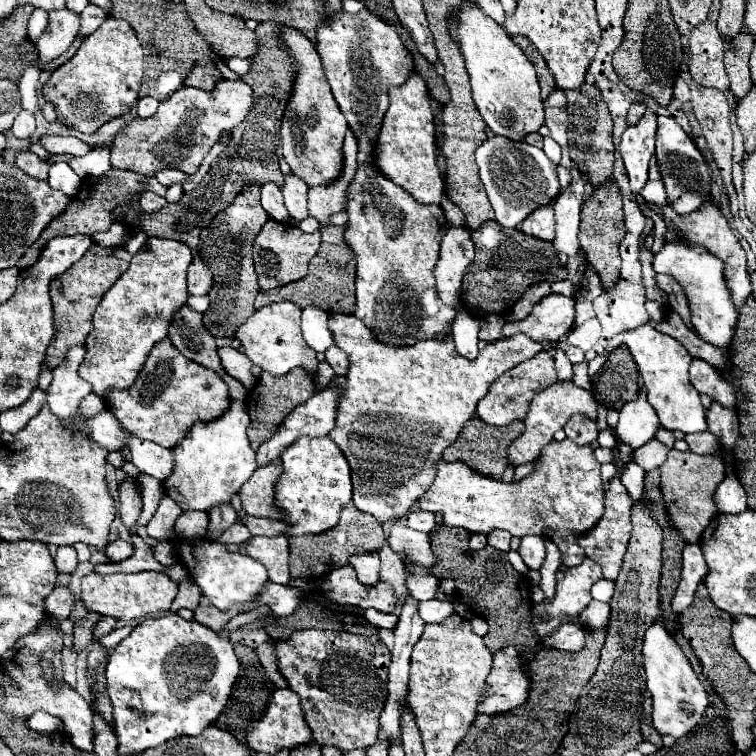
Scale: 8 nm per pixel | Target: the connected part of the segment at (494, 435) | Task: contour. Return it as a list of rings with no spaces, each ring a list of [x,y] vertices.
[[[477,417],[469,419],[465,423],[465,427],[461,429],[457,441],[445,449],[443,453],[443,461],[445,463],[453,463],[453,461],[463,461],[467,467],[471,467],[473,471],[493,477],[493,479],[501,479],[505,467],[507,467],[507,447],[525,431],[525,423],[523,421],[513,421],[511,425],[499,429],[499,427],[489,427],[483,425],[483,421],[479,421]]]

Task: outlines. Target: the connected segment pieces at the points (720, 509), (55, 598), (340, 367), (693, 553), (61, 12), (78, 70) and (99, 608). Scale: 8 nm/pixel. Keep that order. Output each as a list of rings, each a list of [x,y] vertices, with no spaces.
[[[735,475],[725,477],[725,481],[715,491],[717,513],[741,513],[747,509],[745,489],[739,485]]]
[[[57,585],[53,589],[53,593],[47,597],[45,607],[47,607],[47,613],[53,621],[63,621],[69,617],[73,603],[75,603],[75,597],[73,597],[69,585]]]
[[[335,345],[335,347],[331,347],[331,349],[327,349],[325,351],[325,357],[327,357],[327,363],[335,369],[335,375],[339,377],[339,375],[347,375],[347,369],[349,369],[349,359],[347,359],[347,355]]]
[[[689,543],[683,549],[683,567],[681,567],[681,581],[677,593],[673,597],[673,609],[687,609],[693,601],[697,585],[707,577],[709,567],[697,543]]]
[[[67,7],[49,11],[47,29],[35,41],[43,65],[69,49],[69,45],[79,33],[79,23],[81,23],[79,13]]]
[[[107,17],[103,25],[91,33],[79,51],[43,85],[43,97],[55,107],[57,119],[85,135],[93,135],[103,123],[127,115],[137,101],[143,79],[143,47],[131,25],[123,19]]]
[[[141,571],[141,573],[101,575],[92,572],[83,578],[81,603],[85,605],[87,611],[129,623],[145,615],[159,615],[169,611],[175,595],[177,595],[177,583],[167,573]]]

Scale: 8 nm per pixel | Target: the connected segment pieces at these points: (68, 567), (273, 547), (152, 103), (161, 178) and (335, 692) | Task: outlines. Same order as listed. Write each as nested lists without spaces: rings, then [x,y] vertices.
[[[61,545],[57,549],[55,565],[59,573],[73,573],[73,569],[77,567],[77,551],[71,545]]]
[[[285,535],[251,537],[245,543],[245,555],[259,561],[261,565],[265,565],[265,569],[269,573],[269,581],[281,583],[281,585],[289,583],[289,579],[291,579],[289,577],[289,567],[287,567],[289,545],[287,545]]]
[[[153,97],[139,99],[139,117],[151,117],[151,115],[155,115],[157,105],[159,105],[159,101],[153,99]]]
[[[161,169],[161,171],[155,173],[155,177],[157,177],[157,181],[161,185],[169,187],[175,183],[184,184],[189,178],[189,175],[175,169]]]
[[[307,629],[307,631],[297,631],[291,635],[289,641],[275,641],[277,647],[277,661],[279,661],[279,669],[283,673],[283,677],[287,679],[289,687],[295,689],[295,693],[301,695],[301,705],[303,705],[303,713],[305,719],[313,731],[313,737],[317,741],[317,745],[335,745],[341,751],[349,751],[349,749],[367,749],[367,745],[371,745],[371,741],[375,741],[375,733],[379,731],[379,709],[383,709],[383,701],[387,701],[387,665],[391,663],[391,653],[385,647],[385,643],[377,637],[377,635],[357,635],[357,633],[349,633],[349,631],[317,631],[317,629]]]

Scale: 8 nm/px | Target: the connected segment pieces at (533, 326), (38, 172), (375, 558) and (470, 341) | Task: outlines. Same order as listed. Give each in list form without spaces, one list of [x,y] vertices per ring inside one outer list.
[[[549,295],[539,301],[533,313],[515,323],[505,323],[503,337],[525,333],[535,341],[559,341],[575,323],[575,299],[563,295]]]
[[[17,151],[15,153],[15,163],[17,163],[19,169],[29,173],[31,177],[35,177],[35,179],[47,179],[49,163],[39,159],[35,153],[31,153],[31,151]]]
[[[359,553],[355,557],[349,557],[349,565],[357,571],[359,581],[367,583],[367,585],[377,585],[379,583],[379,569],[381,569],[381,561],[379,561],[379,553]]]
[[[459,311],[453,323],[453,341],[461,355],[473,355],[473,359],[477,357],[479,353],[477,331],[479,331],[479,321],[473,319],[469,313]]]

